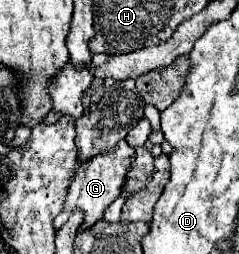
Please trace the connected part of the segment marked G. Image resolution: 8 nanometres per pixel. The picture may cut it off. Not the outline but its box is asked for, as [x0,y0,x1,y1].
[54,140,134,230]

